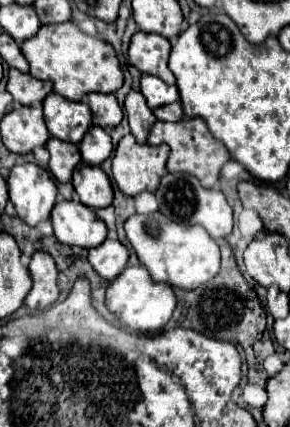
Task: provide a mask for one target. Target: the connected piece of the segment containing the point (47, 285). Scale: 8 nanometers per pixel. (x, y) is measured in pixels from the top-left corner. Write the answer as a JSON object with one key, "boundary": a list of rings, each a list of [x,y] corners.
{"boundary":[[[35,251],[31,255],[29,271],[33,277],[33,289],[29,291],[25,305],[31,309],[45,309],[53,305],[59,297],[59,283],[57,283],[57,265],[49,253]]]}

